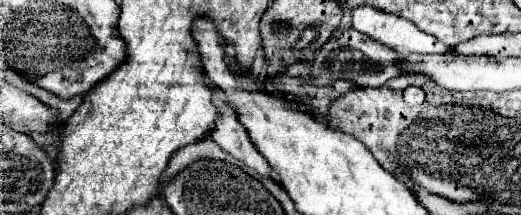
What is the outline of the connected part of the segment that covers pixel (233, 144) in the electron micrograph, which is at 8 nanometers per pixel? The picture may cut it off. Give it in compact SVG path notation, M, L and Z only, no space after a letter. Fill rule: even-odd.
M221 93L213 97L213 103L221 109L221 121L217 121L217 129L211 133L211 139L229 155L243 161L247 167L255 169L261 177L271 179L271 167L263 159L263 155L257 151L257 147L251 143L247 129L237 121L237 115L231 105L221 103Z

